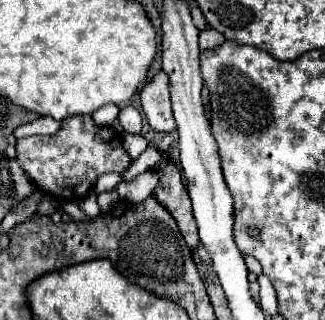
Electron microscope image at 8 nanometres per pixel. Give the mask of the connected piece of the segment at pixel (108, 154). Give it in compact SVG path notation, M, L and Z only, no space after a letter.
M66 117L56 135L16 139L16 161L42 191L58 199L80 201L102 173L124 173L132 159L122 147L122 135L112 127L98 127L90 117Z

